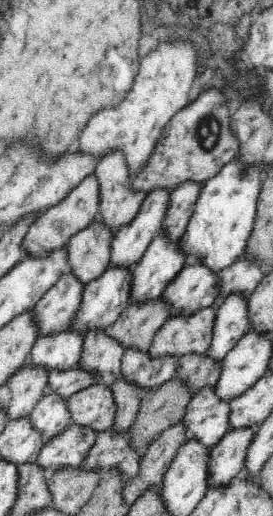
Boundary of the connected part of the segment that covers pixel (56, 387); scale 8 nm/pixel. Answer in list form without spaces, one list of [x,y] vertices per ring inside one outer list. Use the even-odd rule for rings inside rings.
[[[70,369],[70,371],[50,371],[48,373],[48,385],[46,385],[46,393],[56,393],[62,401],[68,403],[68,399],[94,385],[94,377],[82,369]]]

